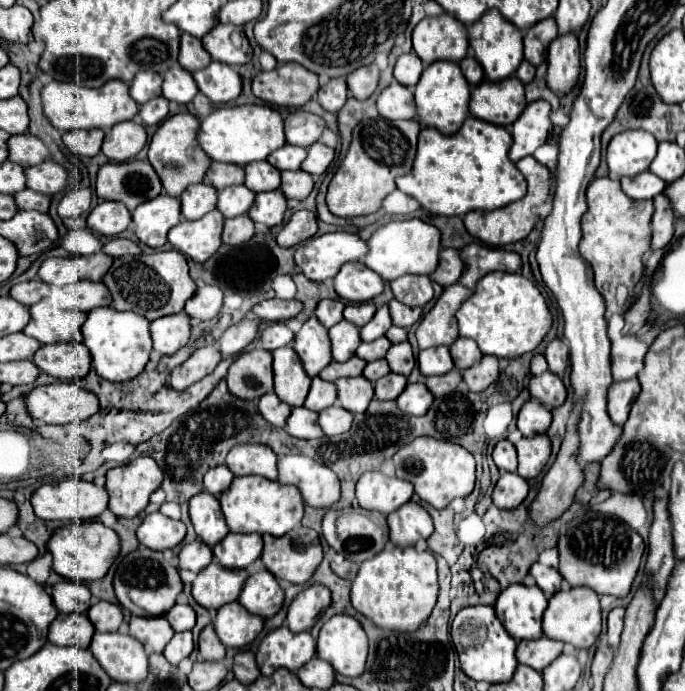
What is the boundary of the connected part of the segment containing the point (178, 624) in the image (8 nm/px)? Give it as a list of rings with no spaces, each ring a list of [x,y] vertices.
[[[176,603],[164,617],[174,631],[190,631],[196,625],[196,613],[188,603]]]

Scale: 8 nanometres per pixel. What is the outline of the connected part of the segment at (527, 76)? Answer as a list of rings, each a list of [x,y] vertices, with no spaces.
[[[522,61],[520,67],[518,67],[518,71],[516,71],[516,75],[520,77],[522,83],[530,83],[534,79],[534,71],[536,71],[534,65],[530,65],[528,61]]]

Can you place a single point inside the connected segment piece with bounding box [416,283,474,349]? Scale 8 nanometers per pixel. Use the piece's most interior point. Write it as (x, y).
(439, 327)

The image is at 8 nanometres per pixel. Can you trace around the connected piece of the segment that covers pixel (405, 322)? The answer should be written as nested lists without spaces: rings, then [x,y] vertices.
[[[392,299],[390,303],[390,315],[392,315],[392,321],[396,327],[412,327],[420,317],[422,317],[422,309],[420,307],[408,307],[396,299]]]

